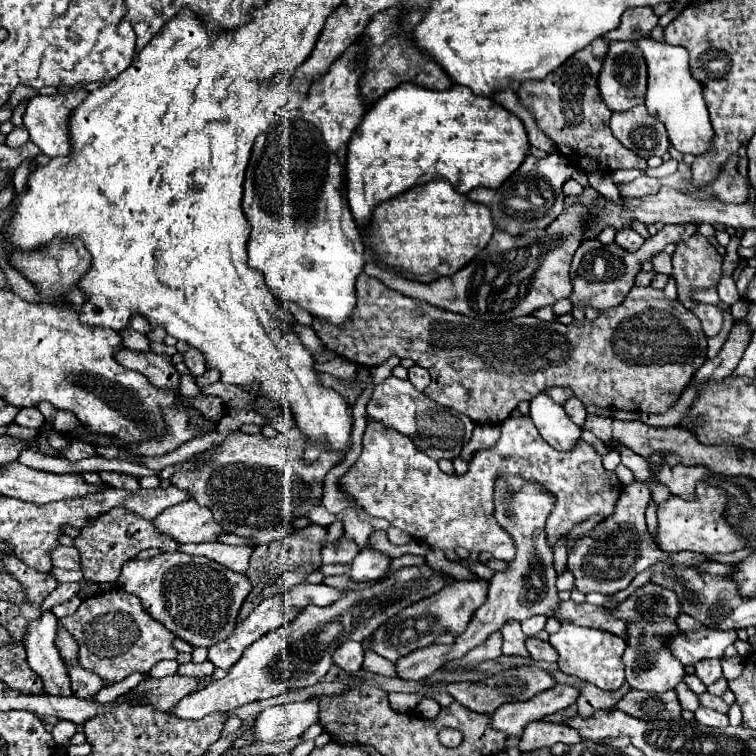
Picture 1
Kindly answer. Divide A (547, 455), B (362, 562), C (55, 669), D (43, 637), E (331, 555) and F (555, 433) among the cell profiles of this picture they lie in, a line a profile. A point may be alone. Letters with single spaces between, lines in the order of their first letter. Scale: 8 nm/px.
A
B
C D
E
F

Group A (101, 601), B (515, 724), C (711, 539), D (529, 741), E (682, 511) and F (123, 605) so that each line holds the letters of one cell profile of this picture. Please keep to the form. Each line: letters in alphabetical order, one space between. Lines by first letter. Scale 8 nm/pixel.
A F
B
C E
D

